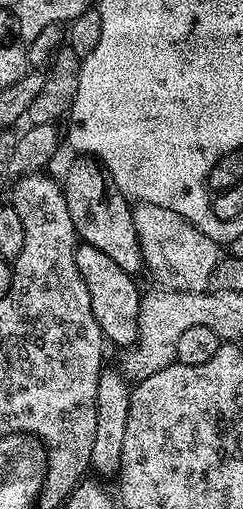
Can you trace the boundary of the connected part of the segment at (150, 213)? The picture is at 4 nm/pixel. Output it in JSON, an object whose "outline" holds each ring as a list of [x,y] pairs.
{"outline":[[[155,205],[133,206],[136,235],[140,239],[142,260],[147,270],[154,272],[159,286],[175,293],[205,293],[210,289],[212,271],[220,259],[219,242],[204,235],[192,223],[185,221],[176,211]]]}

